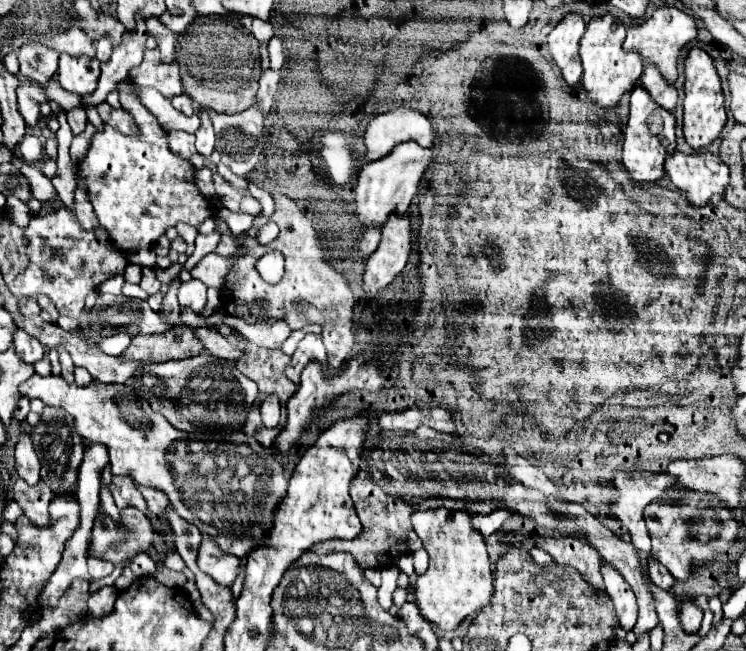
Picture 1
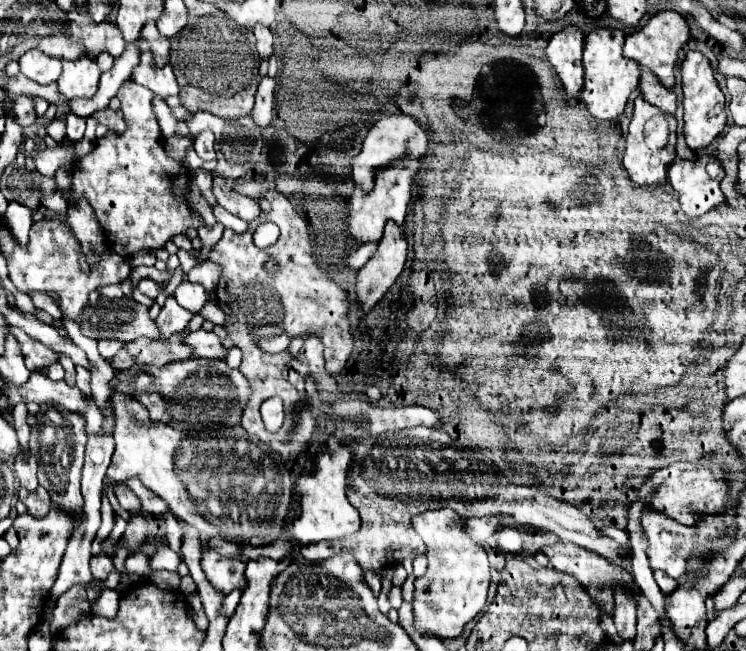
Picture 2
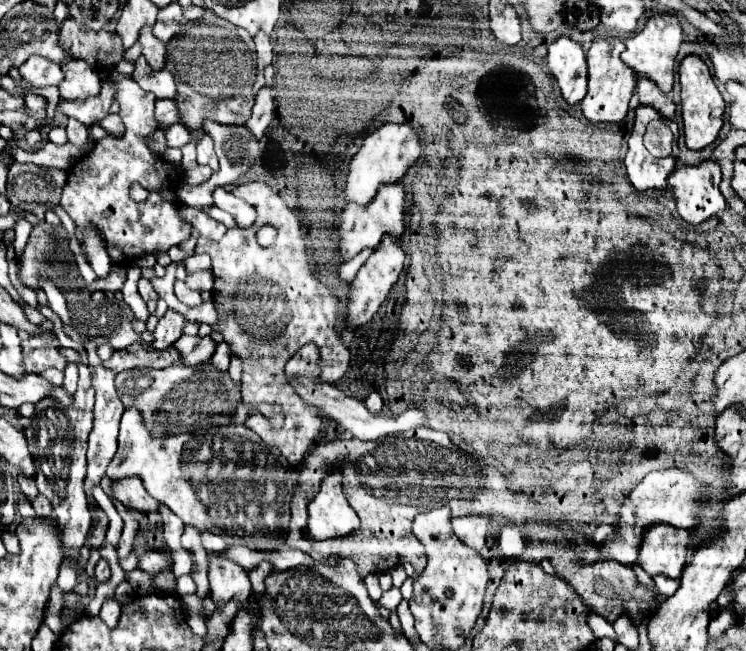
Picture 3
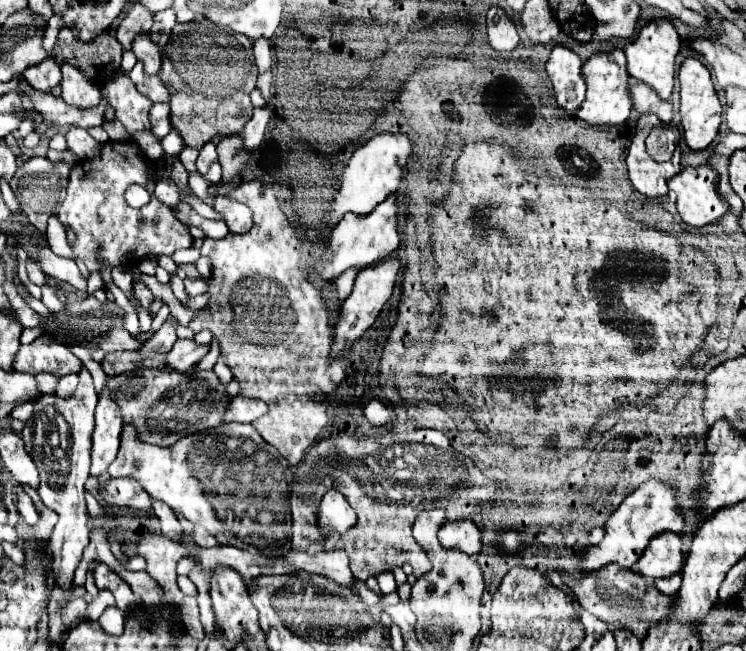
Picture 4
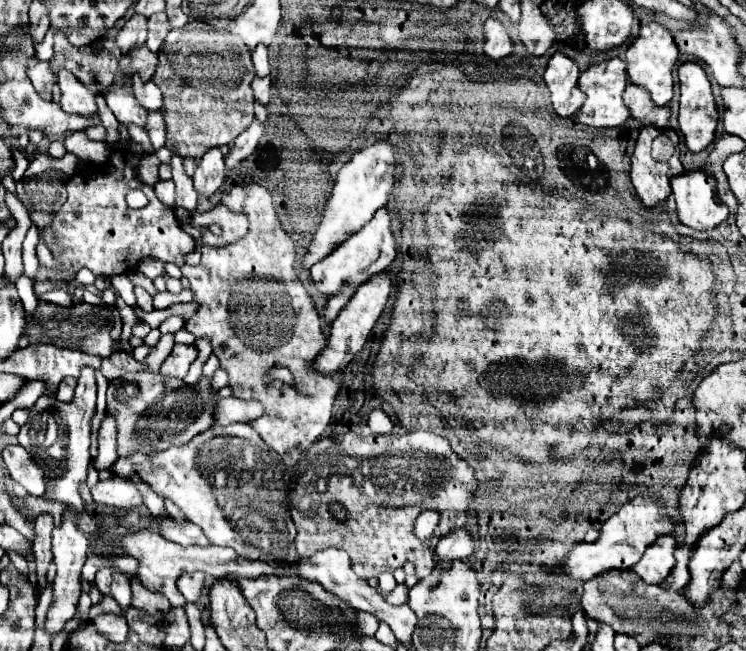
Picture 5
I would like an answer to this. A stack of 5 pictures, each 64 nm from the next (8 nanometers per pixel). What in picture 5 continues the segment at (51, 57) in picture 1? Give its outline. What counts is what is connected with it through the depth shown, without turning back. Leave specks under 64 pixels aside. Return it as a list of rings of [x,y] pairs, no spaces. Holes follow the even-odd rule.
[[[38,62],[34,68],[28,70],[28,78],[30,78],[34,90],[44,100],[52,100],[52,88],[56,86],[56,74],[50,68],[50,62]]]

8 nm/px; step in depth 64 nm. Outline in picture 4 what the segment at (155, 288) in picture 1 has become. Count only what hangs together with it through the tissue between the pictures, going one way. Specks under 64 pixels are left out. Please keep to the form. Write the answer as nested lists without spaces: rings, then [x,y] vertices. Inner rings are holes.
[[[136,282],[136,284],[134,284],[134,292],[136,292],[136,298],[140,300],[140,304],[142,304],[144,308],[150,308],[150,302],[154,300],[154,296],[152,296],[152,292],[150,292],[142,282]]]

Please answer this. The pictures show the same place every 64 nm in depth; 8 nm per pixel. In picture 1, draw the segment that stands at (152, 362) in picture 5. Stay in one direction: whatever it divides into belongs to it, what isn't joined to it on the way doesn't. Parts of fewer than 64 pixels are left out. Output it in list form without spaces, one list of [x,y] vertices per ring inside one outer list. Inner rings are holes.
[[[174,278],[170,284],[168,284],[168,292],[162,300],[162,318],[168,318],[168,322],[172,326],[180,326],[182,320],[180,320],[180,306],[178,306],[178,298],[176,298],[176,292],[180,288],[180,278]]]

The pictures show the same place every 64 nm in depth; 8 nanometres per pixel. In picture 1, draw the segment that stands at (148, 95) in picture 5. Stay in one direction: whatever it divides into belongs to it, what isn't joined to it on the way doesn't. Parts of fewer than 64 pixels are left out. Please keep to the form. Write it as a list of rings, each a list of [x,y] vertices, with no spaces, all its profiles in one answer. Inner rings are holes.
[[[156,48],[144,52],[142,64],[132,68],[129,76],[132,82],[136,82],[140,86],[156,88],[168,100],[172,96],[178,96],[184,92],[180,64],[178,62],[170,62],[170,64],[160,62],[160,52]]]

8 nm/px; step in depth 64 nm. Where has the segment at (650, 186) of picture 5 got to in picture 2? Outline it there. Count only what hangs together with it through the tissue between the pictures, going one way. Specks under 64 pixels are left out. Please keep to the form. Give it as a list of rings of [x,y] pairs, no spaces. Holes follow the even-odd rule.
[[[642,96],[634,100],[634,116],[630,122],[630,132],[626,138],[624,168],[636,186],[658,186],[666,182],[666,164],[670,164],[676,154],[670,148],[652,152],[644,142],[644,124],[660,110],[648,104]]]

